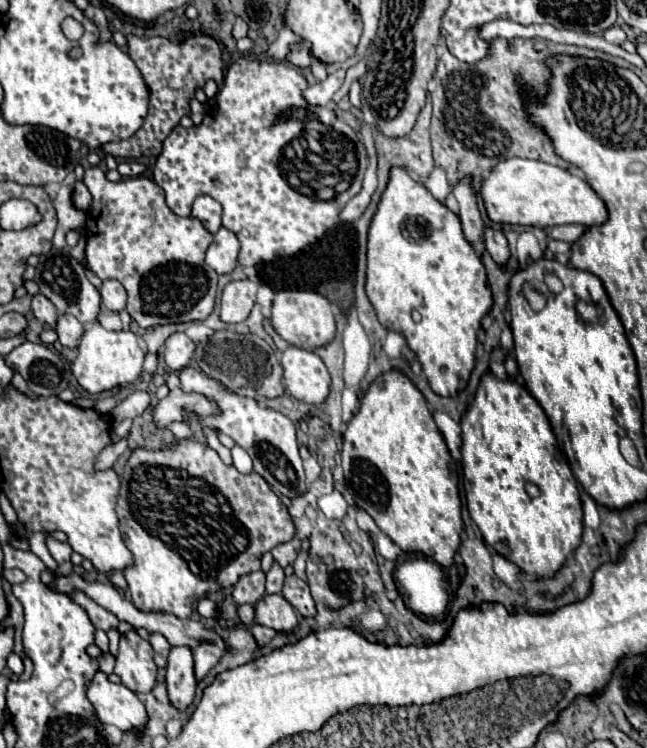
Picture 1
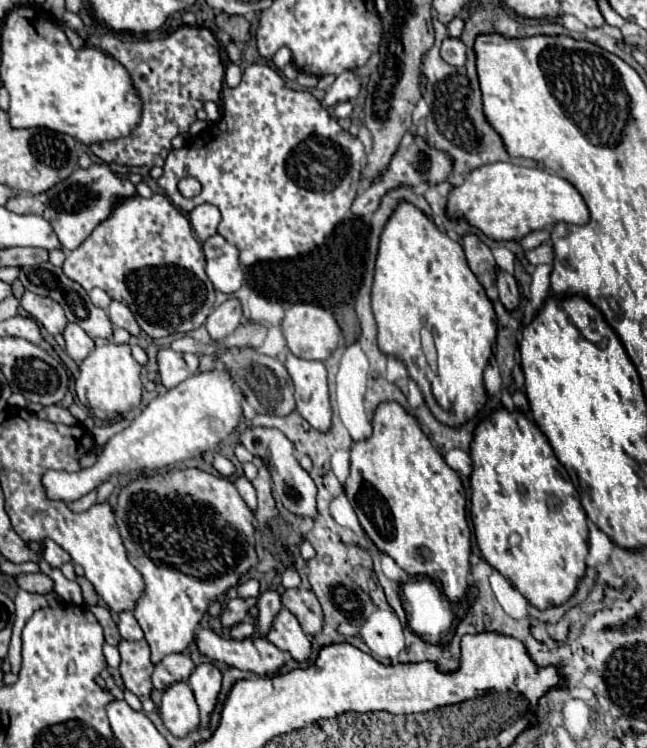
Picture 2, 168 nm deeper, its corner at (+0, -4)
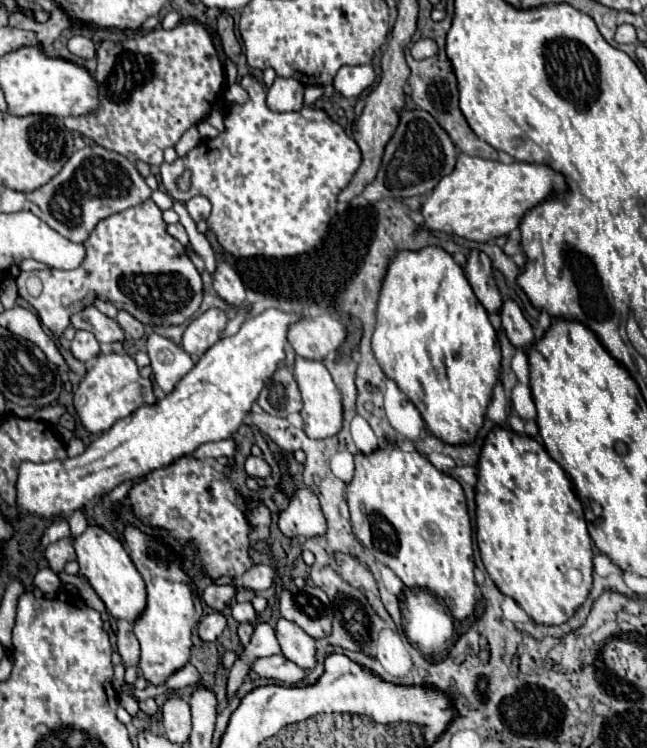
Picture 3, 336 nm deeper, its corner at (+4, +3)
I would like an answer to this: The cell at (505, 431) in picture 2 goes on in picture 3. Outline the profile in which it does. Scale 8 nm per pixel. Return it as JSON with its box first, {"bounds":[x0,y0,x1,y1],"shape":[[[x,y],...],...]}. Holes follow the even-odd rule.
{"bounds":[474,427,592,625],"shape":[[[494,427],[486,439],[484,439],[484,445],[482,445],[482,453],[480,453],[480,459],[478,459],[478,483],[474,487],[476,491],[476,541],[478,541],[478,549],[480,549],[480,555],[482,555],[482,563],[488,571],[488,575],[492,577],[492,581],[496,583],[496,587],[512,597],[536,623],[544,623],[544,625],[560,625],[564,621],[568,621],[574,613],[574,609],[578,605],[584,603],[590,587],[592,587],[592,541],[590,541],[590,535],[588,535],[588,529],[586,529],[586,519],[584,519],[584,511],[582,511],[582,505],[580,505],[580,499],[576,497],[574,493],[574,487],[572,487],[572,481],[568,479],[568,475],[564,473],[564,469],[548,455],[548,451],[530,435],[520,435],[508,427]],[[572,573],[578,573],[580,579],[572,579],[570,575]]]}

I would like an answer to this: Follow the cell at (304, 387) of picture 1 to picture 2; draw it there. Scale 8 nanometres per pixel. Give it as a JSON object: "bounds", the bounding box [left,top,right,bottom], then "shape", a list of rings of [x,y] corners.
{"bounds":[286,354,332,434],"shape":[[[294,354],[286,358],[286,370],[294,382],[296,410],[318,432],[326,434],[332,426],[332,408],[328,396],[326,366],[322,362],[302,360]]]}

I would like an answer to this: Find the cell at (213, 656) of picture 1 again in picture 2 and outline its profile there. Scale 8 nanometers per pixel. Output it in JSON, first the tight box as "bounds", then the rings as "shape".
{"bounds":[190,664,222,728],"shape":[[[200,664],[190,676],[190,688],[200,708],[200,728],[210,726],[210,716],[222,690],[222,674],[212,664]]]}

